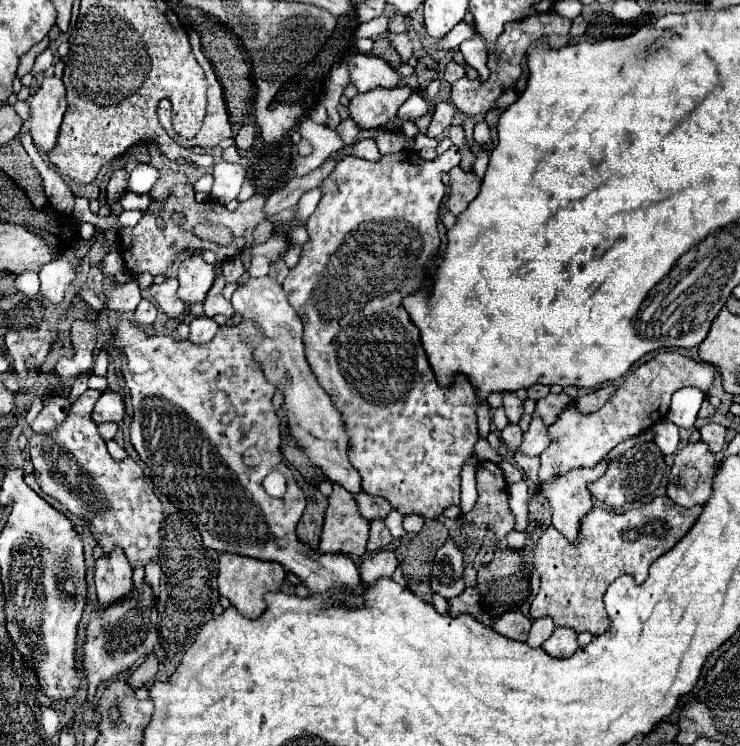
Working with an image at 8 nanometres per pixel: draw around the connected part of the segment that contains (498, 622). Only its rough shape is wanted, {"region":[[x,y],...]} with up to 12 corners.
{"region":[[519,611],[503,613],[493,629],[509,639],[525,641],[531,627]]}

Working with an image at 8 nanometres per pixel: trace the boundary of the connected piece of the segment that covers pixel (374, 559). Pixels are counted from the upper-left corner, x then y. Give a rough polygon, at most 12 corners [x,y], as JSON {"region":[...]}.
{"region":[[395,553],[365,557],[361,577],[369,585],[381,577],[407,587]]}

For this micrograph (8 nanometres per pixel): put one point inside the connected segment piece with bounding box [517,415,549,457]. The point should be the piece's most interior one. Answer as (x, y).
(535, 439)

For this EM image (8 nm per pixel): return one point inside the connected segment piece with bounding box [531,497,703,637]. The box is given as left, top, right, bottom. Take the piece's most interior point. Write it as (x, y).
(574, 578)

